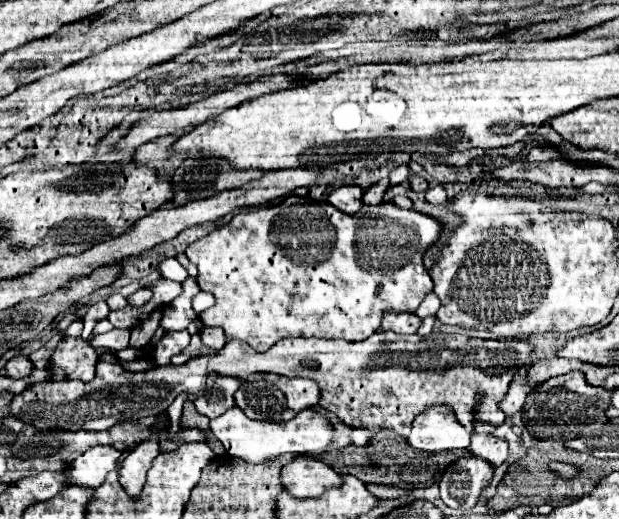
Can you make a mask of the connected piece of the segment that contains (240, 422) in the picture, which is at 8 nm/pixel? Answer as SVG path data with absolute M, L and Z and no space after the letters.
M233 407L233 409L225 411L221 417L211 421L211 431L213 431L215 439L223 443L223 447L229 455L239 457L249 463L263 463L263 461L269 461L283 453L311 455L317 449L325 451L325 447L331 443L331 435L333 435L329 421L313 409L305 409L305 411L297 413L291 421L269 423L269 421L251 421L245 417L245 413L241 413L237 407Z

